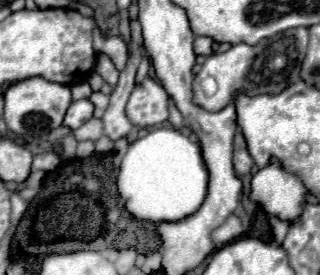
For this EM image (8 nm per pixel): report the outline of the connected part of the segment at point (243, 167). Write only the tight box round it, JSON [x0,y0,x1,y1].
[234,131,254,175]

